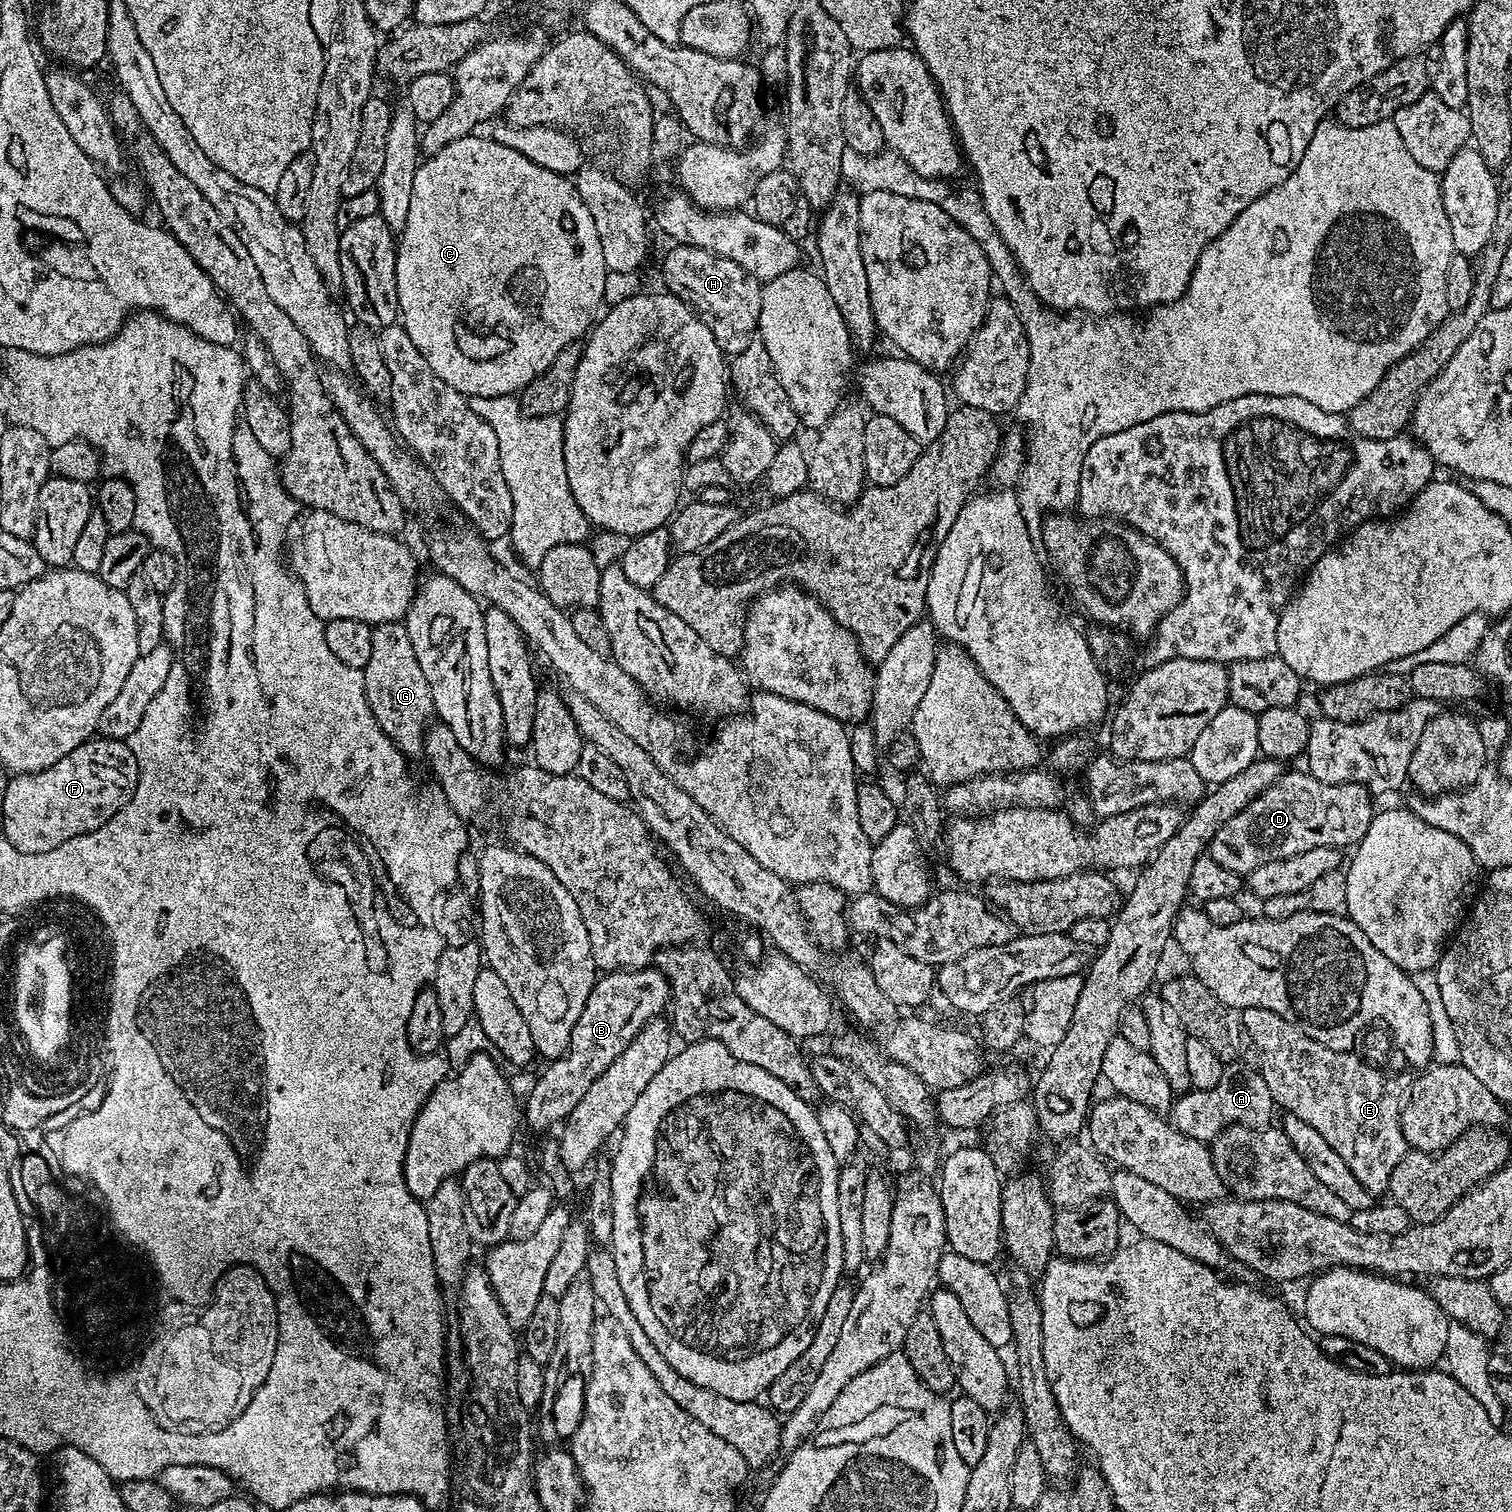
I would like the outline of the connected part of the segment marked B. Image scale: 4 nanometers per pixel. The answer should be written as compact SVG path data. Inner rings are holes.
M630 968L617 970L597 979L586 999L585 1009L574 1023L570 1034L568 1049L558 1058L553 1059L548 1069L537 1078L528 1092L528 1104L523 1105L522 1112L528 1120L544 1132L547 1128L559 1125L568 1119L569 1114L586 1098L586 1090L608 1069L620 1054L632 1042L636 1035L644 1029L651 1020L657 1019L660 1012L669 1007L672 999L672 987L667 977L659 968Z

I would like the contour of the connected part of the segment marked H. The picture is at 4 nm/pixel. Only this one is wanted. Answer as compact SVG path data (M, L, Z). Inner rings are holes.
M678 244L664 256L663 287L703 317L704 325L714 334L721 352L734 357L757 335L762 306L761 281L754 279L738 262L722 258L698 246Z

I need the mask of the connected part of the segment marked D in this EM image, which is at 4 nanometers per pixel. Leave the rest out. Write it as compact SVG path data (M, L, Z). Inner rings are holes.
M1307 770L1285 771L1242 814L1234 814L1230 822L1220 825L1208 844L1207 855L1228 870L1247 874L1266 862L1294 858L1294 854L1314 850L1314 846L1344 850L1347 844L1359 844L1367 834L1374 815L1372 800L1373 793L1362 784L1323 784Z

